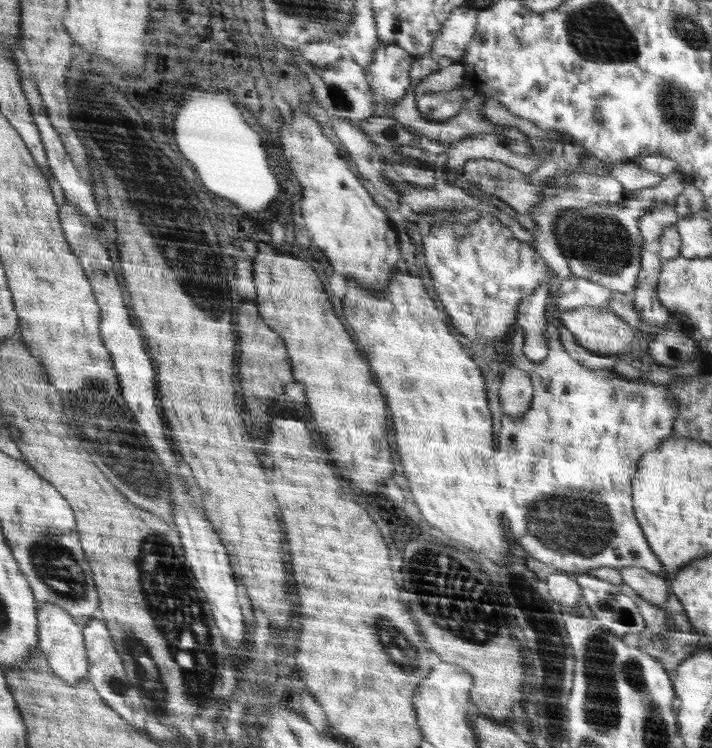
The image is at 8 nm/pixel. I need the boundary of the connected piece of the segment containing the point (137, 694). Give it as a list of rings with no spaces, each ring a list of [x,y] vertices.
[[[92,620],[84,628],[84,634],[86,634],[90,663],[92,663],[88,680],[96,685],[104,700],[108,700],[108,704],[112,704],[112,708],[116,708],[130,724],[134,724],[142,732],[148,732],[148,714],[150,712],[146,710],[147,704],[144,704],[143,693],[131,681],[126,665],[122,660],[122,656],[120,656],[119,648],[114,644],[114,638],[112,638],[106,622]]]

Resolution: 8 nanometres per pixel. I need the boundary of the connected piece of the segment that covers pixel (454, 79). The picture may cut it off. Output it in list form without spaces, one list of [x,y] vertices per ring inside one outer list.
[[[456,61],[453,65],[422,78],[414,88],[414,93],[419,96],[430,92],[452,92],[454,88],[458,88],[458,84],[463,84],[465,73],[468,71],[465,65]]]

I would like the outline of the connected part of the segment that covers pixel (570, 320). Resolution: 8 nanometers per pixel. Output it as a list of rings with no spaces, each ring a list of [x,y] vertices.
[[[582,307],[557,314],[557,318],[564,325],[565,331],[569,331],[574,335],[576,342],[580,346],[600,355],[615,355],[619,358],[628,358],[630,342],[638,337],[636,329],[630,327],[622,318],[607,310],[606,307]]]

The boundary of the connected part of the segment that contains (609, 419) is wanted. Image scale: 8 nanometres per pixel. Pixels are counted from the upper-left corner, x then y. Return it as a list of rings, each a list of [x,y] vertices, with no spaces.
[[[552,319],[545,327],[546,340],[548,340],[548,355],[541,362],[530,361],[526,355],[526,330],[520,326],[513,327],[512,342],[505,347],[504,352],[508,352],[511,367],[525,371],[531,377],[535,384],[535,400],[532,400],[531,408],[522,416],[512,420],[506,414],[503,414],[501,420],[500,436],[500,476],[504,476],[504,484],[500,484],[500,502],[502,502],[502,513],[504,518],[510,524],[512,534],[516,540],[520,540],[520,546],[528,552],[528,556],[534,556],[536,560],[544,564],[552,564],[558,570],[574,570],[574,572],[584,572],[588,568],[612,567],[620,569],[621,567],[640,567],[648,569],[650,572],[663,575],[663,564],[660,558],[652,551],[648,544],[647,536],[644,535],[643,528],[636,520],[633,498],[632,498],[632,477],[639,472],[639,462],[644,453],[652,451],[662,446],[663,441],[672,434],[672,428],[675,426],[675,419],[678,416],[678,403],[674,399],[674,393],[668,389],[667,385],[658,383],[644,383],[642,381],[631,381],[621,377],[613,369],[611,370],[590,370],[580,366],[576,360],[573,360],[562,346],[559,339],[559,328]]]

